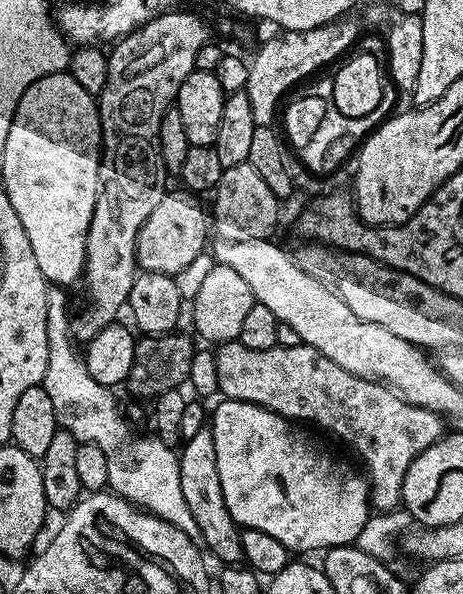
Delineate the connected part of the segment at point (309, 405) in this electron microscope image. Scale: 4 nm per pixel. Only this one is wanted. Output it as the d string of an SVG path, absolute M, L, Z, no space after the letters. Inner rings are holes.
M231 341L221 344L216 354L218 389L225 398L263 407L291 421L307 419L347 443L362 458L361 466L370 484L370 501L375 512L392 511L401 504L408 469L424 449L444 434L441 415L412 405L385 383L356 377L356 373L340 369L336 361L328 361L315 347L277 346L261 351Z

